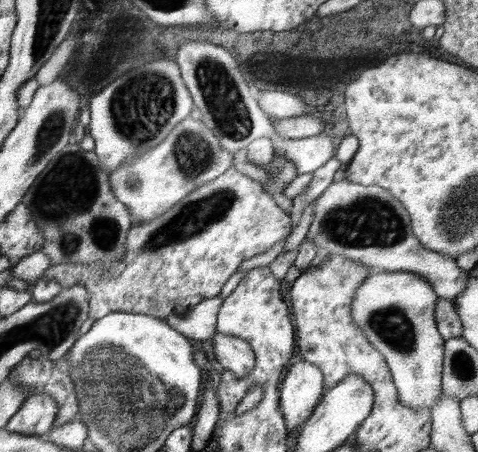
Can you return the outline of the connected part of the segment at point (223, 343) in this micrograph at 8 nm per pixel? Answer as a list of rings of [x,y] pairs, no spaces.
[[[216,332],[212,338],[216,365],[229,371],[235,378],[246,378],[255,368],[256,357],[242,338]]]

